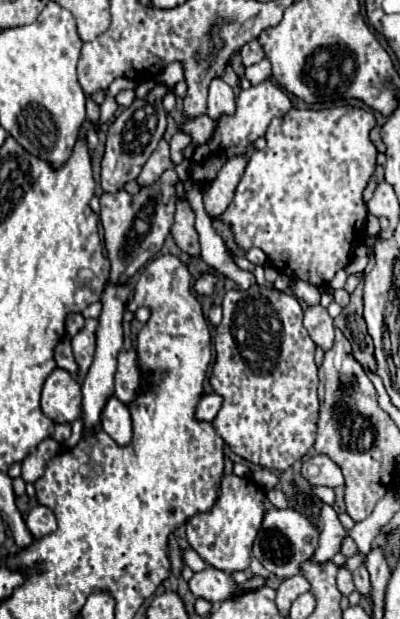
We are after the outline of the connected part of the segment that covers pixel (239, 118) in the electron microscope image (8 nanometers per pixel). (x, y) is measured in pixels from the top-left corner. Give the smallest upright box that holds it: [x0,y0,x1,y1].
[191,79,291,183]

